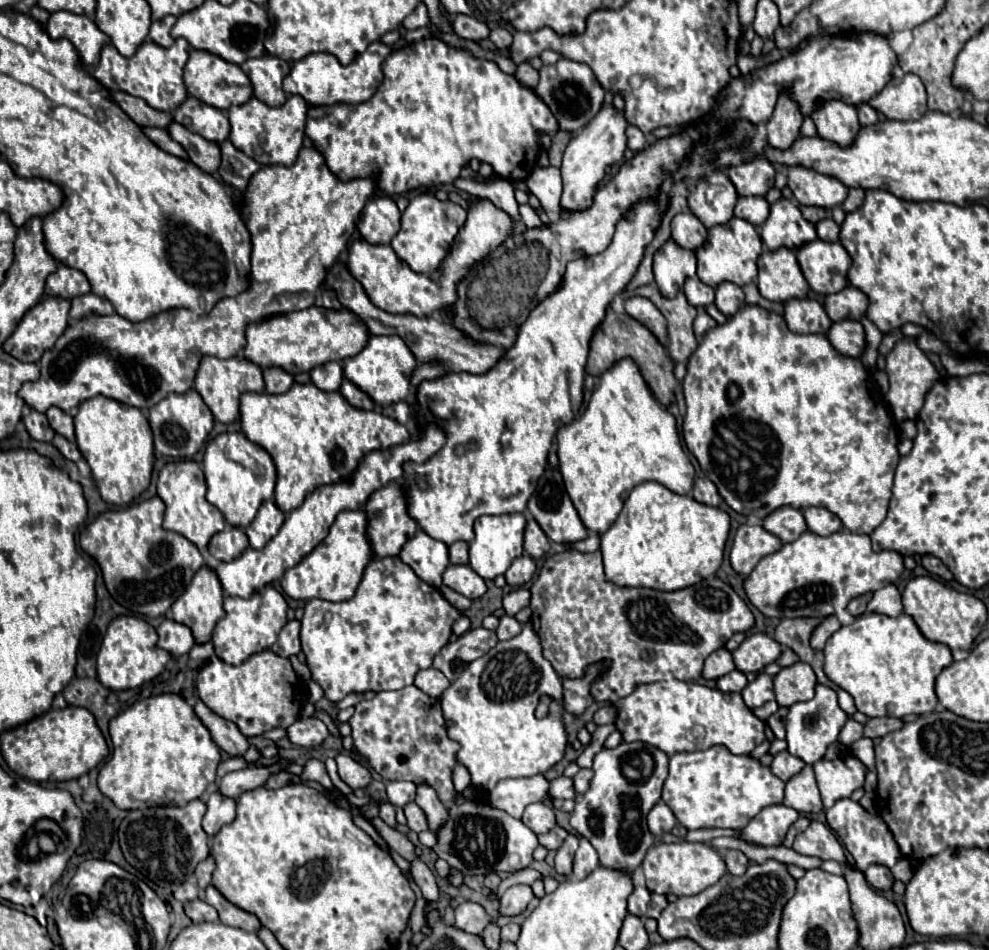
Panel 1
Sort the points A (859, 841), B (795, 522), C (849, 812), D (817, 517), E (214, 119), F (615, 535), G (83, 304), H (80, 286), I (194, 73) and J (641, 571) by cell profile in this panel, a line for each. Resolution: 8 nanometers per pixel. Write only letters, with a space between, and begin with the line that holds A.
A C
B
D
E
F J
G
H
I

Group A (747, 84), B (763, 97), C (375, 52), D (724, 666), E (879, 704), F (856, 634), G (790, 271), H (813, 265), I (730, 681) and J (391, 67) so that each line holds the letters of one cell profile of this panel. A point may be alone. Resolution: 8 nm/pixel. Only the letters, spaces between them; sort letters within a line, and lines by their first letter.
A B
C
D
E F
G
H
I
J

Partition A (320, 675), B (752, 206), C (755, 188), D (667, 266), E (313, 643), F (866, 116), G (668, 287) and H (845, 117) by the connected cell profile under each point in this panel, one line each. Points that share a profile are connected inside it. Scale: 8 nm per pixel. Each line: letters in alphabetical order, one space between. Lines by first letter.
A E
B
C
D G
F
H

